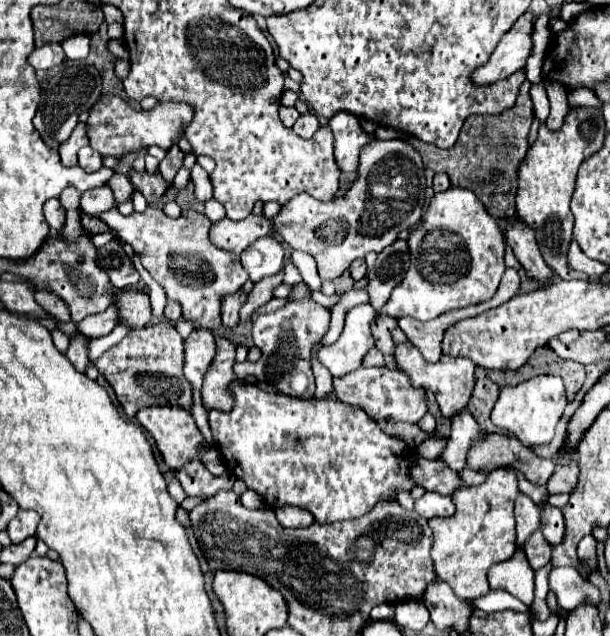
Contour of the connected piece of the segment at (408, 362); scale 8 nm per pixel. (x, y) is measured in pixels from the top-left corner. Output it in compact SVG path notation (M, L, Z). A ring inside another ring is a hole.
M404 342L404 344L396 344L396 352L394 352L396 364L398 368L402 368L408 376L414 388L424 388L424 390L432 390L440 410L446 418L452 418L454 414L458 414L460 410L466 408L472 390L474 390L474 362L470 362L470 358L462 358L462 356L442 356L436 364L428 362L422 358L420 350L412 344L412 342Z

